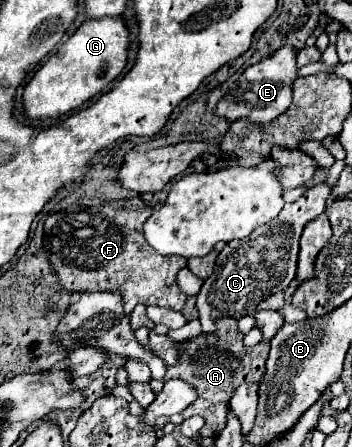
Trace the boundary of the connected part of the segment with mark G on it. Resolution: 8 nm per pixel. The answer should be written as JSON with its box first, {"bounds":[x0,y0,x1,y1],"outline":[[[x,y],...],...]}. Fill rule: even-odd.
{"bounds":[24,16,130,118],"outline":[[[106,16],[100,20],[86,20],[58,52],[34,74],[24,88],[24,110],[30,118],[56,118],[64,116],[96,94],[100,94],[112,80],[120,76],[128,64],[130,32],[122,16]]]}

